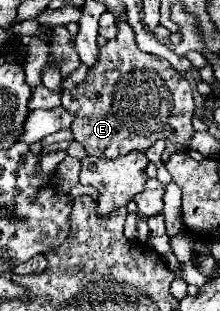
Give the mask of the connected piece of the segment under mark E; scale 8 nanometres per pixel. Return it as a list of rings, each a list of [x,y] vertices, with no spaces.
[[[125,20],[119,22],[117,38],[101,48],[87,78],[75,88],[63,90],[61,104],[77,114],[71,124],[75,142],[79,142],[89,156],[97,158],[117,158],[133,150],[143,152],[157,140],[189,148],[195,134],[191,126],[195,104],[187,78],[167,60],[141,52],[135,44],[135,32]]]

